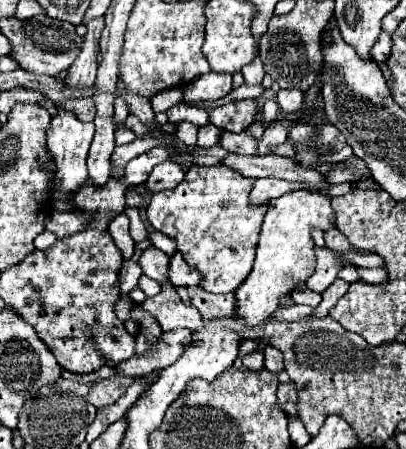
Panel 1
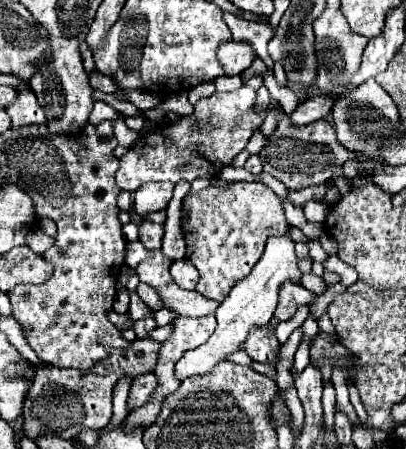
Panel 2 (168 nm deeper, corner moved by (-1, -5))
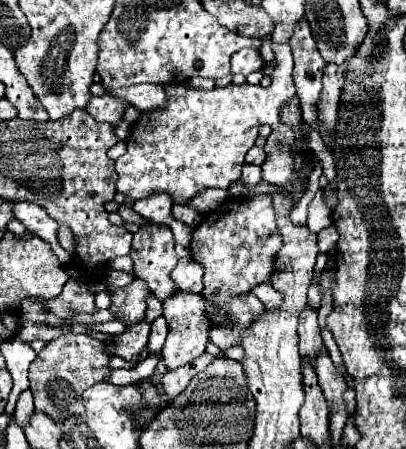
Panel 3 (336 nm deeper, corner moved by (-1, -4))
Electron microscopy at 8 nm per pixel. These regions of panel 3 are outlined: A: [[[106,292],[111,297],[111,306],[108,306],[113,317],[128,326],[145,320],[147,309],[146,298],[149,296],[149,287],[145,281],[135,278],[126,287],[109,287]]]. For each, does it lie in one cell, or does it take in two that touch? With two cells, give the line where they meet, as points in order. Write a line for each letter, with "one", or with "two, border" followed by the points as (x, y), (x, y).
A: one

